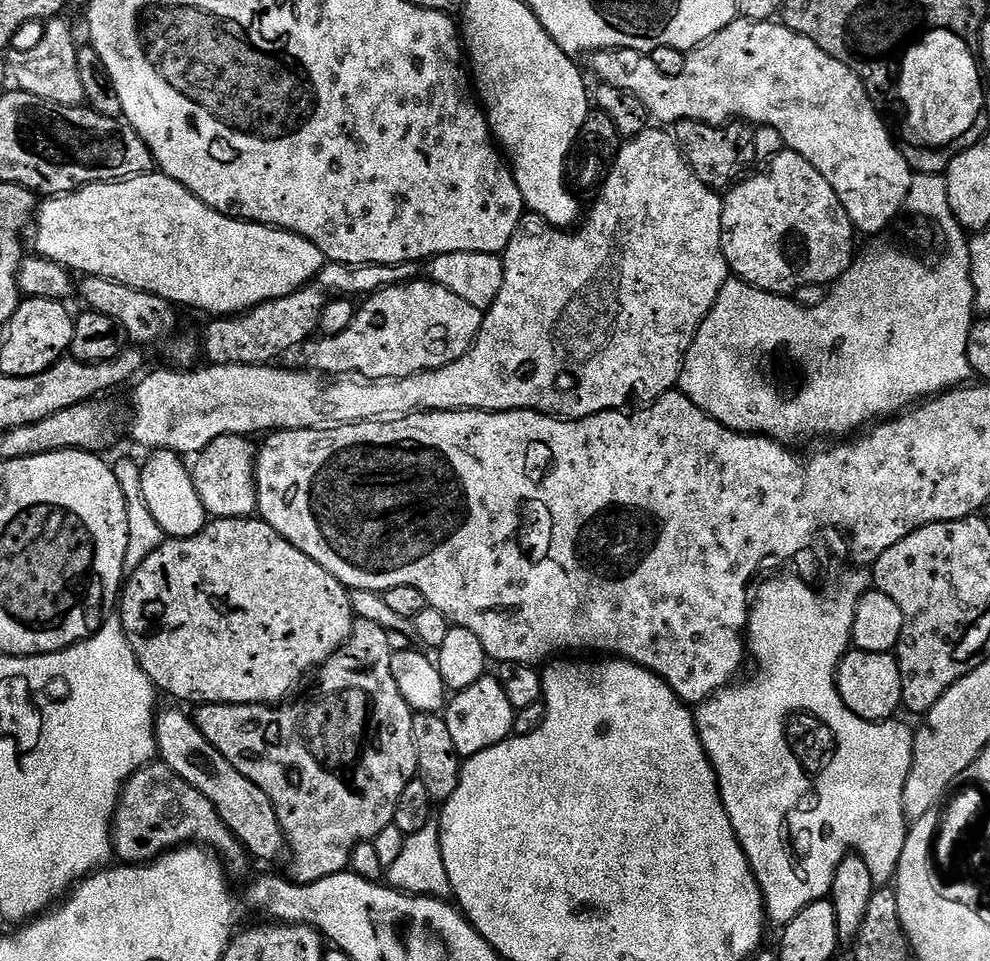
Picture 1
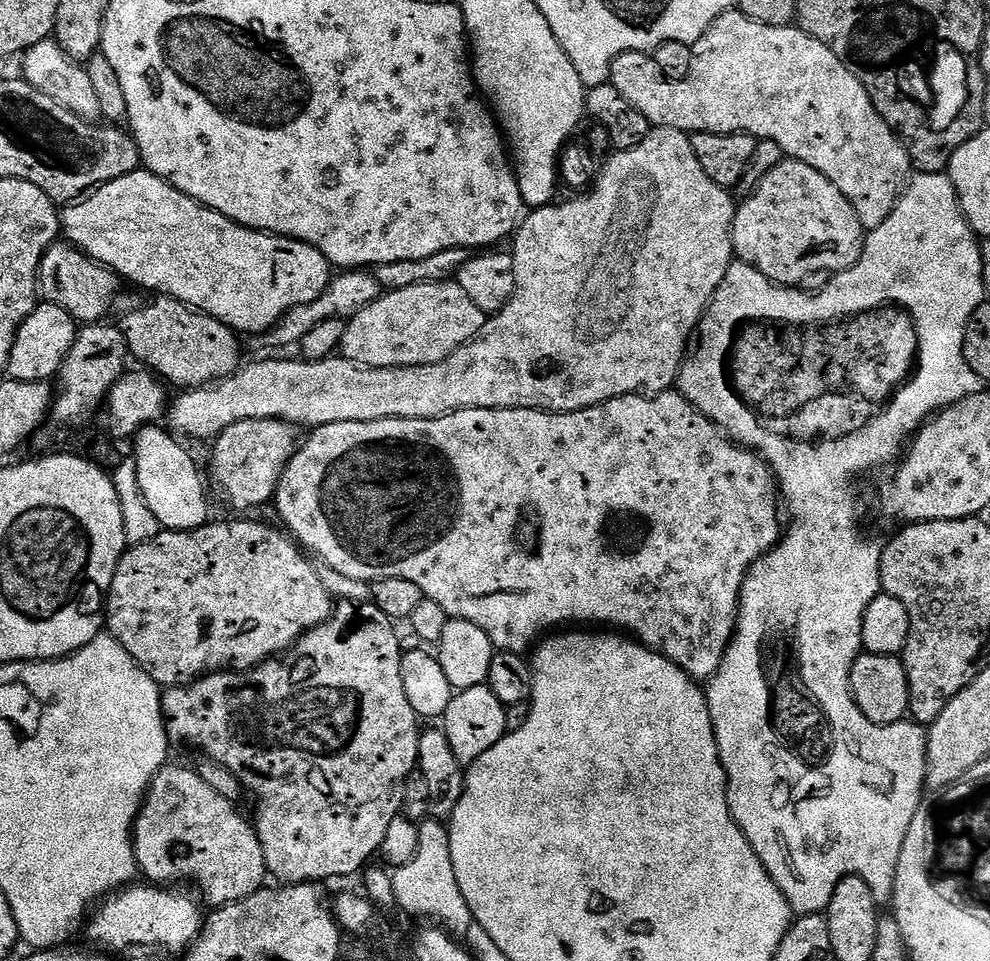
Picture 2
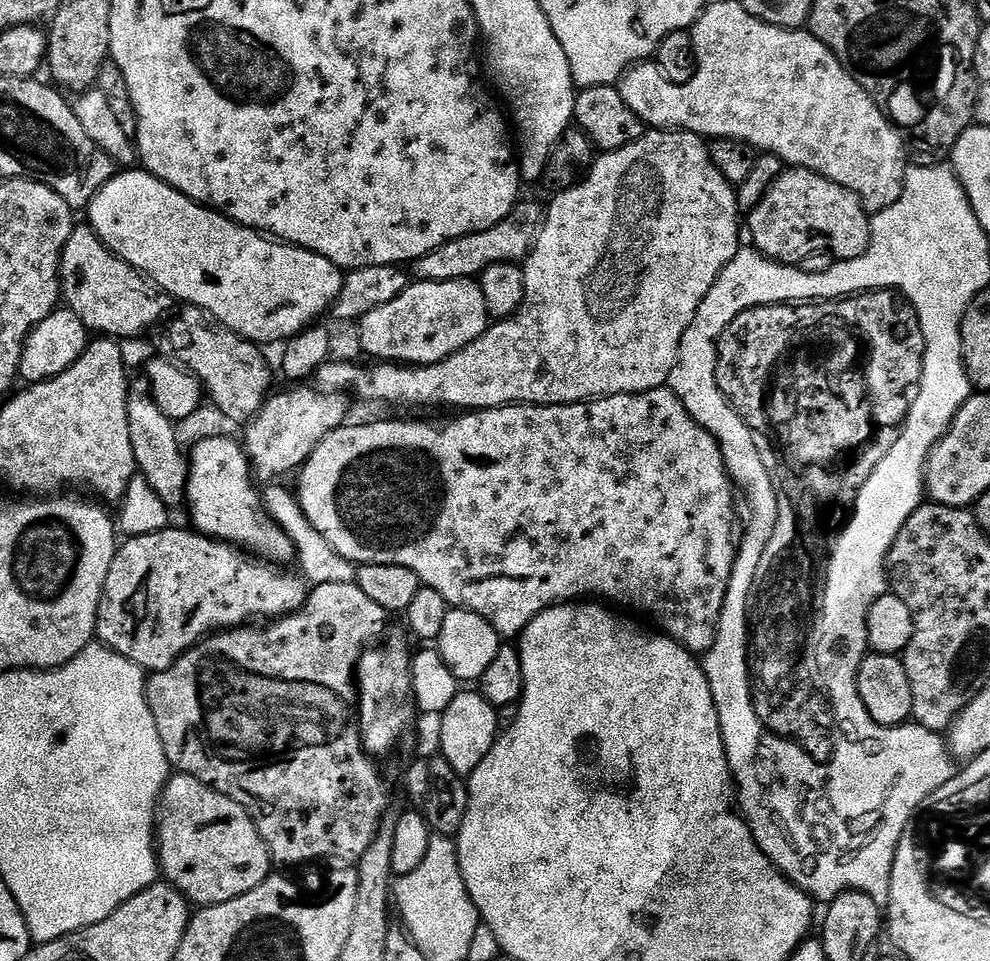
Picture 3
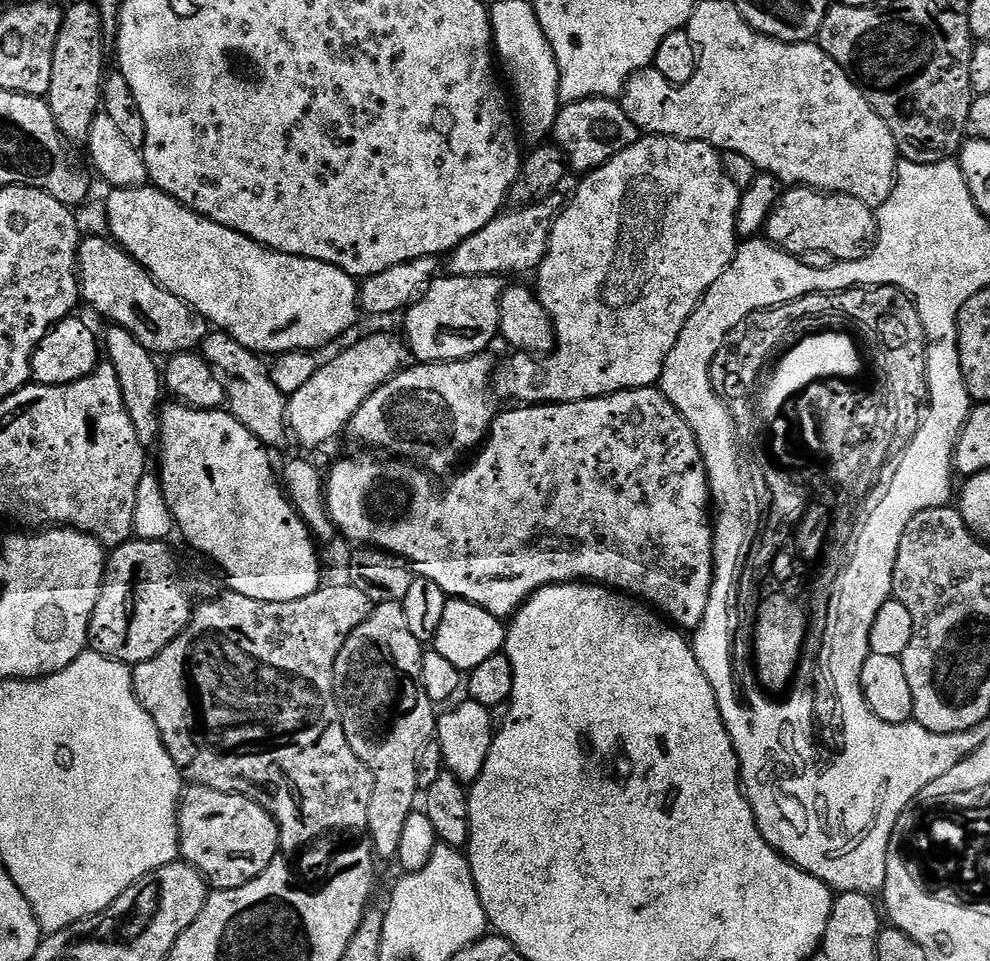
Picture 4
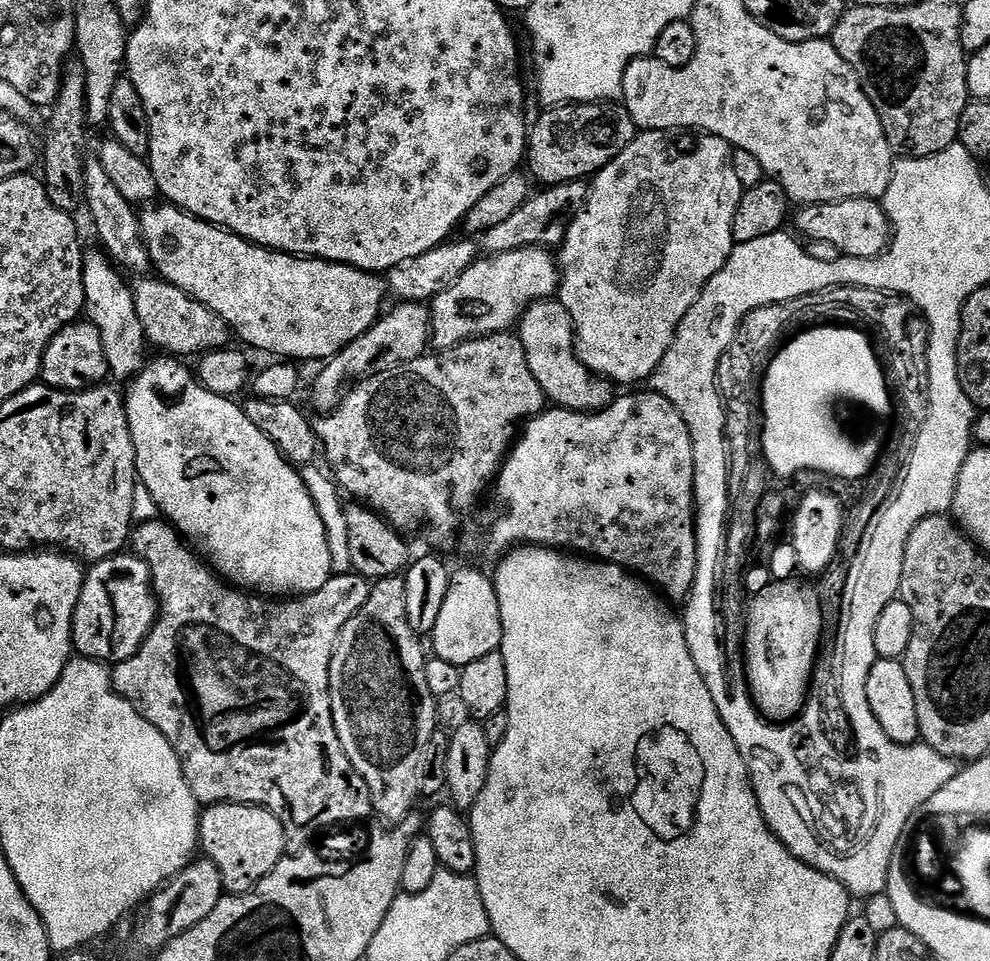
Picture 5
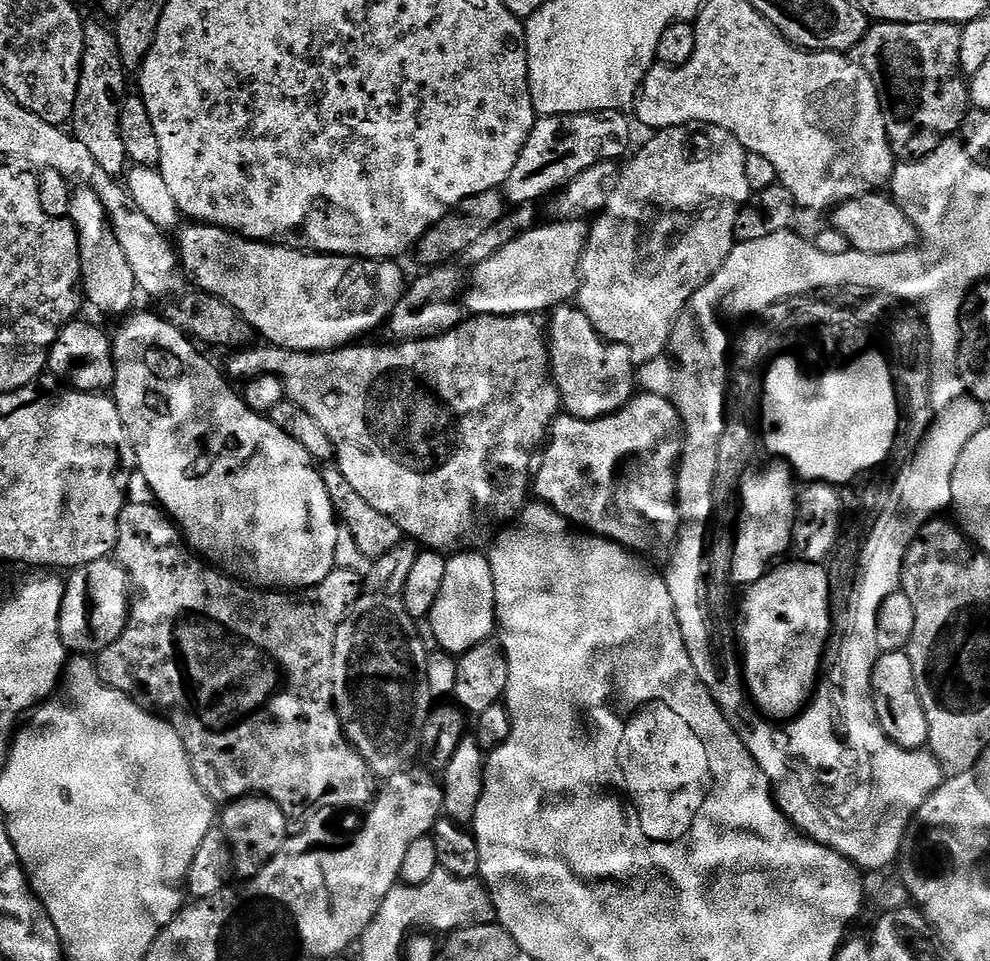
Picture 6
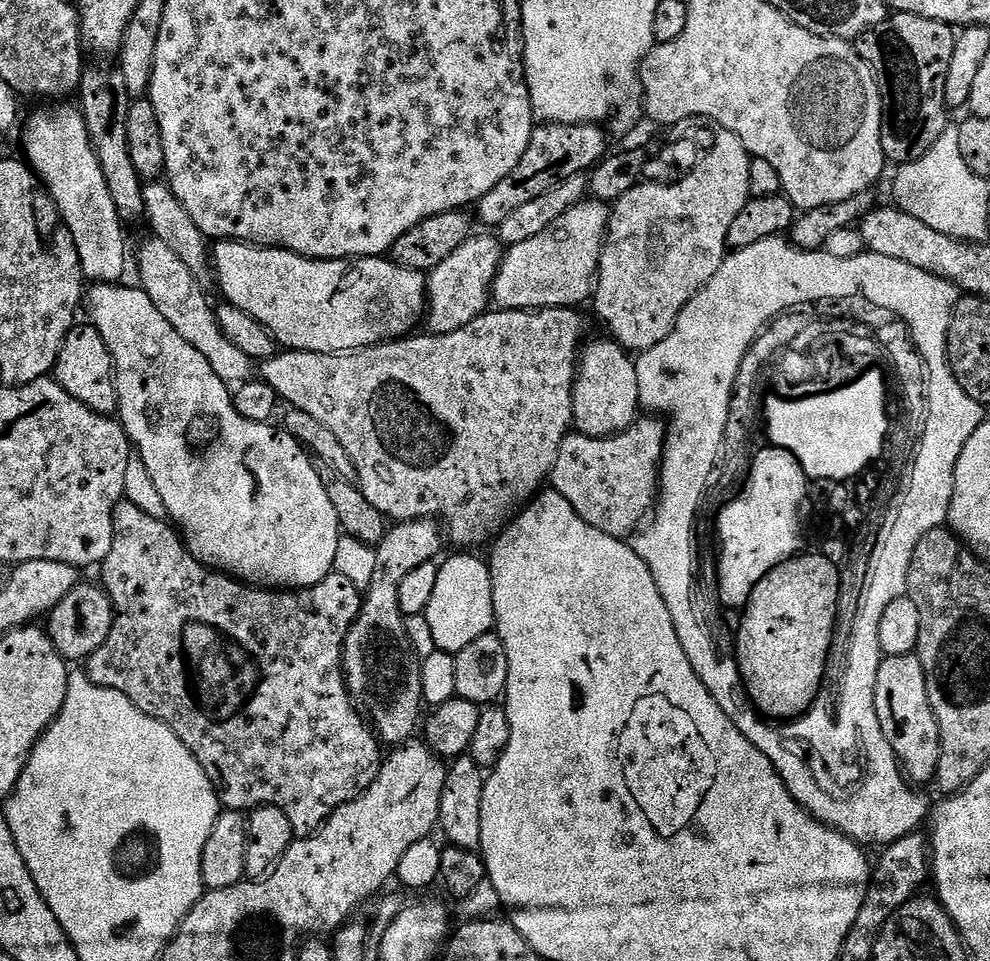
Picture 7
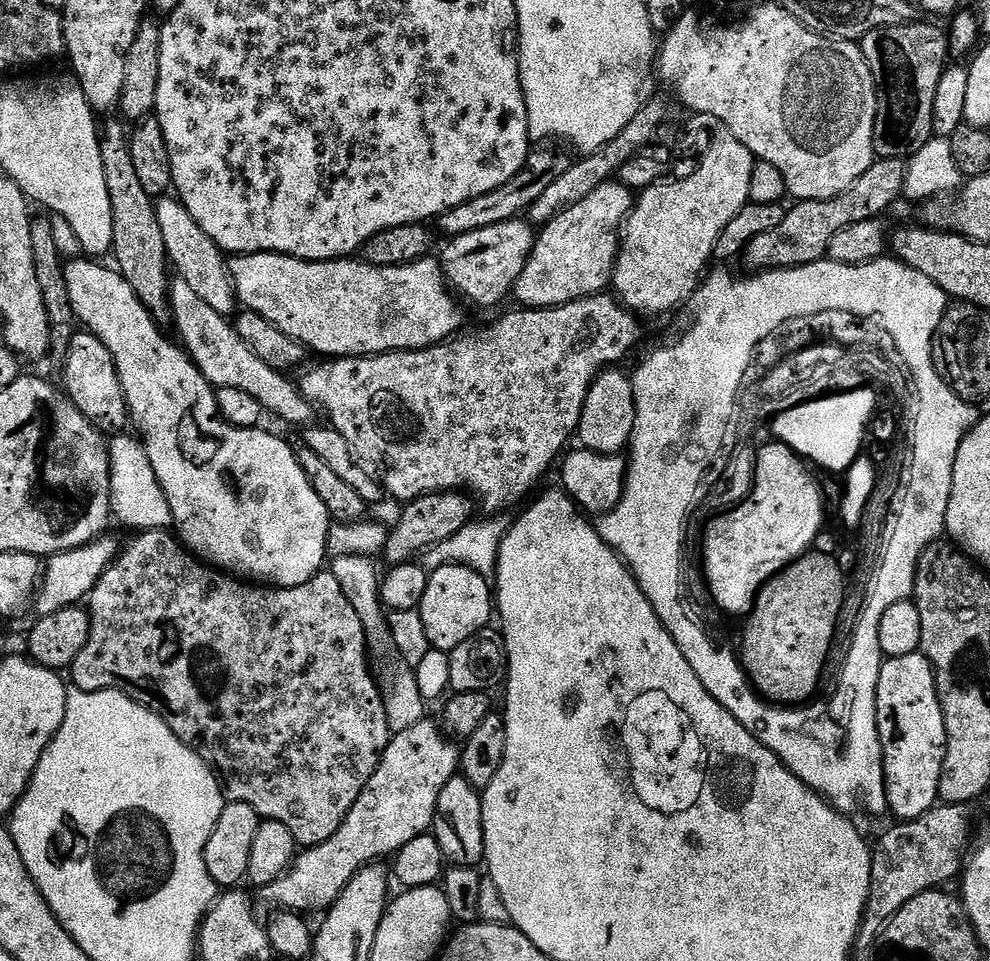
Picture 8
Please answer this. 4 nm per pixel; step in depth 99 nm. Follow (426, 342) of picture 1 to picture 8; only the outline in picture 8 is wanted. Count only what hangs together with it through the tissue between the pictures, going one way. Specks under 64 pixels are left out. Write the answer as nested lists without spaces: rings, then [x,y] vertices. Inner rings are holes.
[[[609,182],[598,186],[587,198],[582,198],[582,202],[570,206],[565,212],[555,216],[550,223],[543,225],[539,229],[530,258],[516,283],[515,299],[520,299],[525,309],[557,308],[559,304],[569,304],[587,296],[601,295],[612,283],[616,256],[620,252],[621,228],[632,211],[633,203],[634,193],[631,188],[619,182]]]

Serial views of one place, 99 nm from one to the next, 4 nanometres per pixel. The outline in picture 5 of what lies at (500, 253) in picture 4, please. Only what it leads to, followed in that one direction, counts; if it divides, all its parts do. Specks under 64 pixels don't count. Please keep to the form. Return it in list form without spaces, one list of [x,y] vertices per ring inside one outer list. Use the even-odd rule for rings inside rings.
[[[571,180],[545,187],[528,197],[525,204],[506,222],[499,223],[482,236],[482,248],[485,253],[495,254],[509,252],[519,248],[535,248],[537,246],[559,246],[564,243],[568,225],[572,218],[580,213],[588,201],[589,185],[583,180]]]

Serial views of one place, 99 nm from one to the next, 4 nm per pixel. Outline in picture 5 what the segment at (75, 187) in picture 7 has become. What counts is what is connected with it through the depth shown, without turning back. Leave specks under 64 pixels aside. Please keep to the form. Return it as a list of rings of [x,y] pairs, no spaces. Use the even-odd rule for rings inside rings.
[[[85,251],[84,254],[84,312],[87,323],[102,334],[106,362],[113,377],[131,381],[146,363],[144,327],[138,318],[136,298],[130,284],[120,277],[121,269],[103,251]]]

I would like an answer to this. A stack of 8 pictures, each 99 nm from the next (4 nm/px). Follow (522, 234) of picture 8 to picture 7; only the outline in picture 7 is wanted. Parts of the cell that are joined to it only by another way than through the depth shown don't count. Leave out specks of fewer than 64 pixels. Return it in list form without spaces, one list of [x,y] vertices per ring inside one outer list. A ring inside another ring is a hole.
[[[470,235],[454,254],[450,254],[450,258],[446,258],[446,262],[427,273],[426,324],[428,320],[427,331],[431,335],[445,336],[454,330],[462,330],[462,326],[470,326],[474,318],[489,311],[492,284],[496,281],[496,271],[500,269],[506,248],[495,235],[484,235],[488,236]]]

